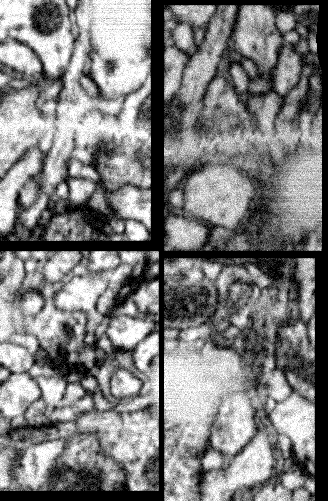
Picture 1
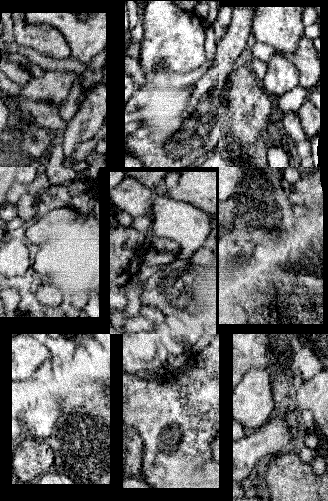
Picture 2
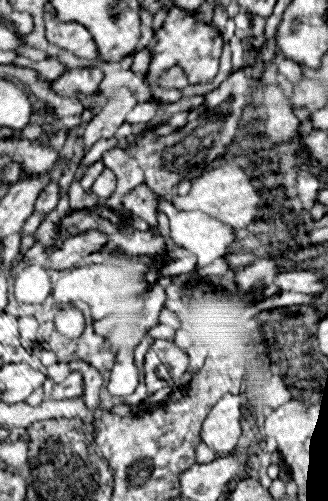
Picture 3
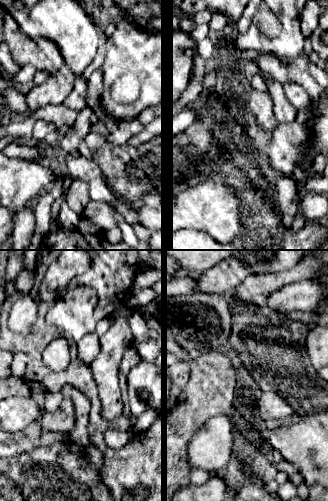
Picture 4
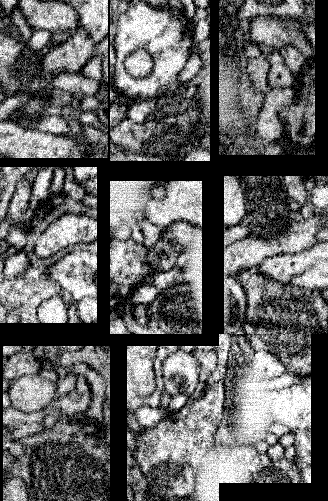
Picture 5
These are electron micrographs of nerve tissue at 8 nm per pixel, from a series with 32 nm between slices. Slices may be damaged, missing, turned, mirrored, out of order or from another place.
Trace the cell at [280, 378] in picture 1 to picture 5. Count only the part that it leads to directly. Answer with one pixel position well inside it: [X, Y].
[266, 365]

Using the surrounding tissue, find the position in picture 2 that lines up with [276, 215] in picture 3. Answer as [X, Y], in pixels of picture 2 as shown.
[252, 182]

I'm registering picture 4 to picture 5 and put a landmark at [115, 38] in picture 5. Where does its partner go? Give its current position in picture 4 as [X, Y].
[100, 65]

